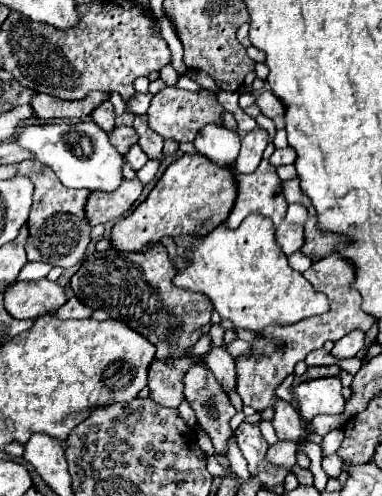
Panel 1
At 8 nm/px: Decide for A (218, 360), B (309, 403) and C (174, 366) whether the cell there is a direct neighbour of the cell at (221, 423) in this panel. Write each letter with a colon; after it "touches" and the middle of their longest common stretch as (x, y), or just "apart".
A: touches (212, 375)
B: apart
C: touches (183, 375)

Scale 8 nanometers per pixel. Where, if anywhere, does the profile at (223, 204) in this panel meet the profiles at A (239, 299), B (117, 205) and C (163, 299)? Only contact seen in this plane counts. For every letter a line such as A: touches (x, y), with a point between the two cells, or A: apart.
A: touches (208, 232)
B: touches (124, 216)
C: touches (134, 251)

